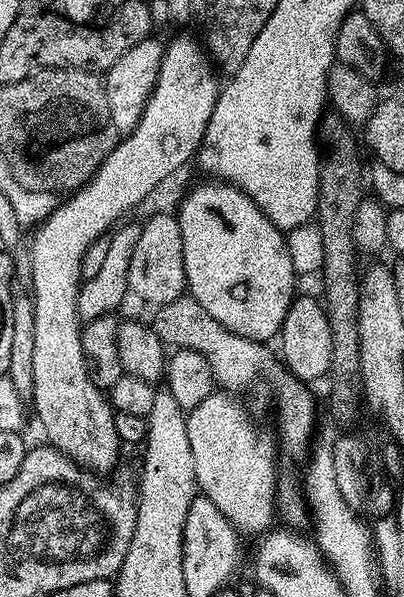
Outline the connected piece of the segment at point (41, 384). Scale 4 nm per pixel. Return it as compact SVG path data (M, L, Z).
M176 36L169 44L163 45L163 50L156 85L142 110L136 128L117 143L116 149L104 159L99 170L84 185L71 193L65 199L68 200L65 204L64 201L57 203L55 210L42 223L36 225L31 233L30 295L34 306L34 386L30 400L31 403L36 403L36 416L48 435L47 443L71 458L81 468L87 468L97 474L108 474L104 472L110 471L119 462L122 445L118 430L114 430L114 409L102 389L90 382L86 358L82 358L82 321L78 310L78 294L84 271L84 256L89 246L95 244L117 221L124 218L119 216L124 216L131 208L138 207L167 176L174 175L187 160L191 161L200 151L200 143L204 140L206 126L210 122L210 114L214 114L216 98L221 89L221 85L216 84L217 69L199 39L196 41L192 36Z

